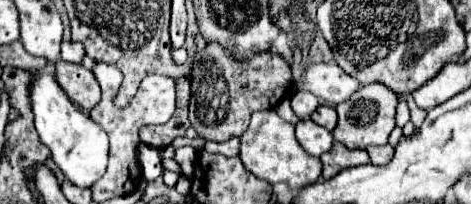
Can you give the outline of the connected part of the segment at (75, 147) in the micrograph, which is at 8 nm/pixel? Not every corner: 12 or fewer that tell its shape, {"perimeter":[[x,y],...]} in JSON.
{"perimeter":[[37,71],[31,107],[41,143],[71,183],[103,177],[109,141]]}

